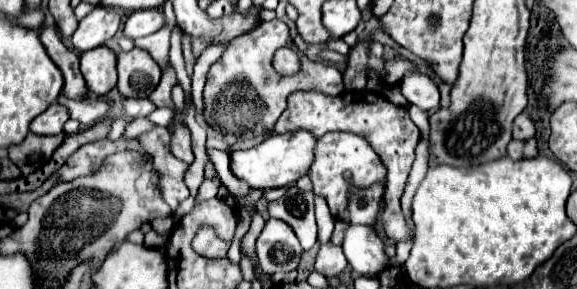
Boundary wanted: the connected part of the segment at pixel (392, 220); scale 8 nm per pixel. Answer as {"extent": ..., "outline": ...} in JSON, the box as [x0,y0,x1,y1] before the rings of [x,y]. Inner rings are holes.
{"extent":[274,90,420,242],"outline":[[[352,90],[342,92],[342,96],[326,96],[322,92],[292,92],[288,96],[288,108],[278,118],[274,132],[280,134],[280,120],[284,120],[286,132],[294,132],[298,128],[310,128],[310,132],[316,134],[316,138],[324,136],[326,132],[352,132],[370,142],[374,152],[382,158],[382,162],[388,166],[386,176],[386,192],[384,192],[384,210],[382,210],[382,226],[388,238],[400,242],[410,236],[408,222],[400,208],[400,196],[404,192],[412,162],[414,162],[414,150],[420,140],[420,130],[410,120],[408,110],[402,106],[394,106],[390,100],[370,92],[370,90]]]}

